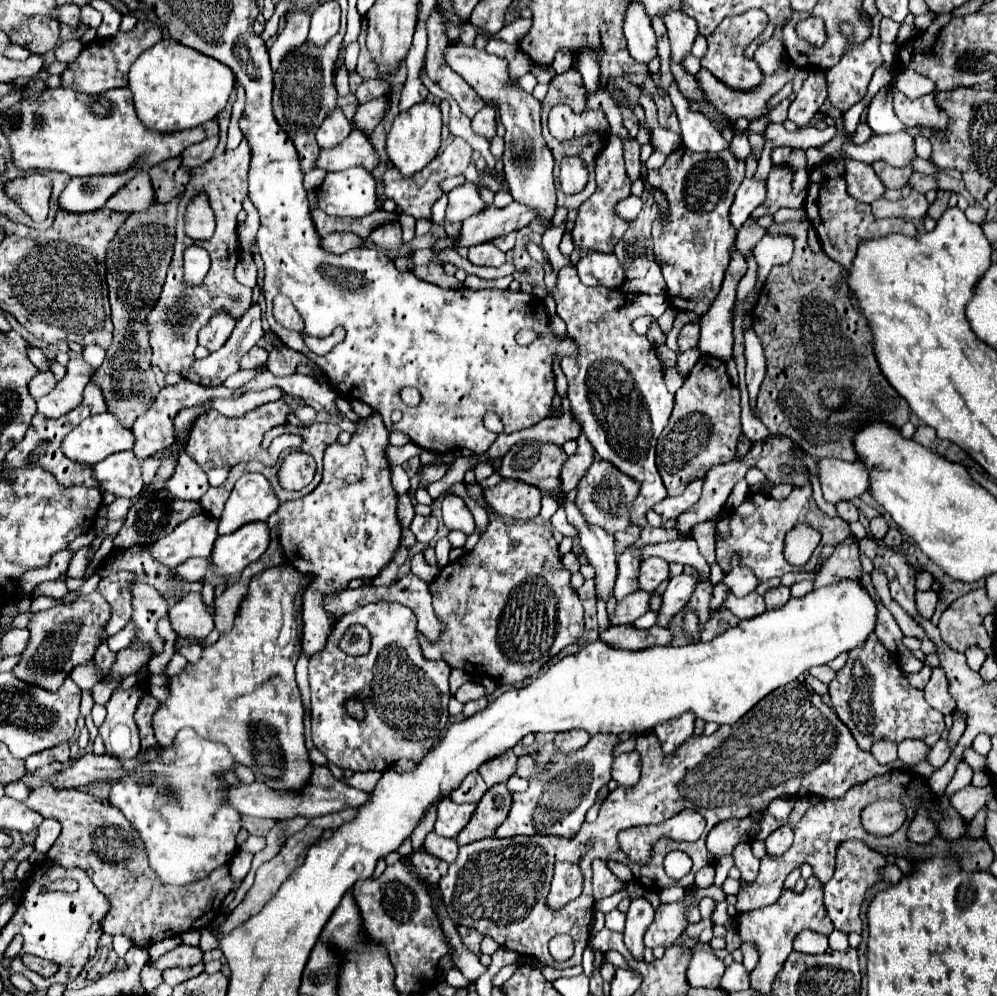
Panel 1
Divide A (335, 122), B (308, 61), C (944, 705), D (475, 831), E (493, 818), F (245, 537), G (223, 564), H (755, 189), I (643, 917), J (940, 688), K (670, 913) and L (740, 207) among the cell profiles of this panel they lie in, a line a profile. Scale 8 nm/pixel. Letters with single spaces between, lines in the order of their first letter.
A
B
C J
D E
F G
H L
I
K

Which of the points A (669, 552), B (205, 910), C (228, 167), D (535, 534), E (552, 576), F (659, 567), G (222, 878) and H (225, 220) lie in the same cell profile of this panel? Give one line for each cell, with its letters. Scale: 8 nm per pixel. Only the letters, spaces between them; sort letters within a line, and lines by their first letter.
A
B G
C H
D E
F

